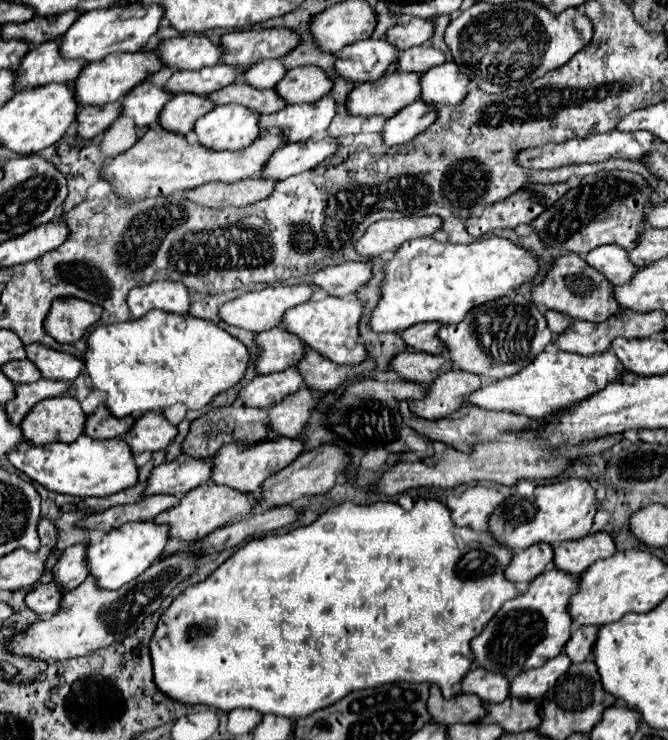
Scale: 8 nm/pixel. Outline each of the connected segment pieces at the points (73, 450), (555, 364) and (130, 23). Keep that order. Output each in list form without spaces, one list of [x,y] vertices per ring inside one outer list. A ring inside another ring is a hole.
[[[80,436],[72,444],[44,444],[30,446],[28,450],[8,452],[8,462],[48,488],[50,492],[72,494],[72,496],[110,496],[124,488],[130,488],[138,480],[138,468],[134,464],[132,452],[124,446],[122,440],[96,440],[88,436]]]
[[[542,352],[518,374],[496,382],[486,382],[484,388],[478,388],[476,392],[464,396],[464,400],[466,404],[474,404],[486,410],[508,410],[534,420],[542,420],[554,414],[556,410],[570,408],[572,404],[592,396],[594,392],[602,390],[608,382],[618,380],[620,374],[622,368],[612,352],[594,356],[580,356],[570,352]]]
[[[136,2],[130,6],[114,6],[114,8],[104,8],[96,12],[86,12],[62,36],[60,50],[64,58],[82,58],[86,62],[98,62],[106,54],[112,54],[112,52],[138,52],[146,46],[148,38],[156,34],[162,16],[164,16],[164,8],[156,4],[142,4],[142,2]],[[132,14],[144,14],[144,16],[136,18]]]

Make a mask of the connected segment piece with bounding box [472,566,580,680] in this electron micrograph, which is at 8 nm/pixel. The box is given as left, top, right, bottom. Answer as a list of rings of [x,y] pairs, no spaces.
[[[548,568],[536,580],[532,580],[528,592],[508,600],[500,612],[486,624],[484,632],[472,640],[474,664],[490,672],[500,672],[508,680],[514,680],[528,668],[538,668],[550,658],[558,656],[570,638],[572,616],[568,604],[572,594],[580,590],[580,576]]]

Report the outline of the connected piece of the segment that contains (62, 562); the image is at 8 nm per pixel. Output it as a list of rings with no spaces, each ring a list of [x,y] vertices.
[[[76,544],[66,548],[58,558],[58,562],[54,564],[52,568],[54,584],[58,584],[62,592],[74,590],[78,588],[78,584],[86,580],[88,574],[84,574],[84,548],[86,544]]]

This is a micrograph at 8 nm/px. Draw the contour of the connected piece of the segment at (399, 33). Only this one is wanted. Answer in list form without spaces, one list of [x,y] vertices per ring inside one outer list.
[[[410,18],[408,24],[398,24],[392,26],[386,34],[388,42],[396,44],[400,50],[404,48],[412,48],[412,46],[420,46],[426,44],[434,34],[434,24],[432,20],[424,20],[424,18]]]

